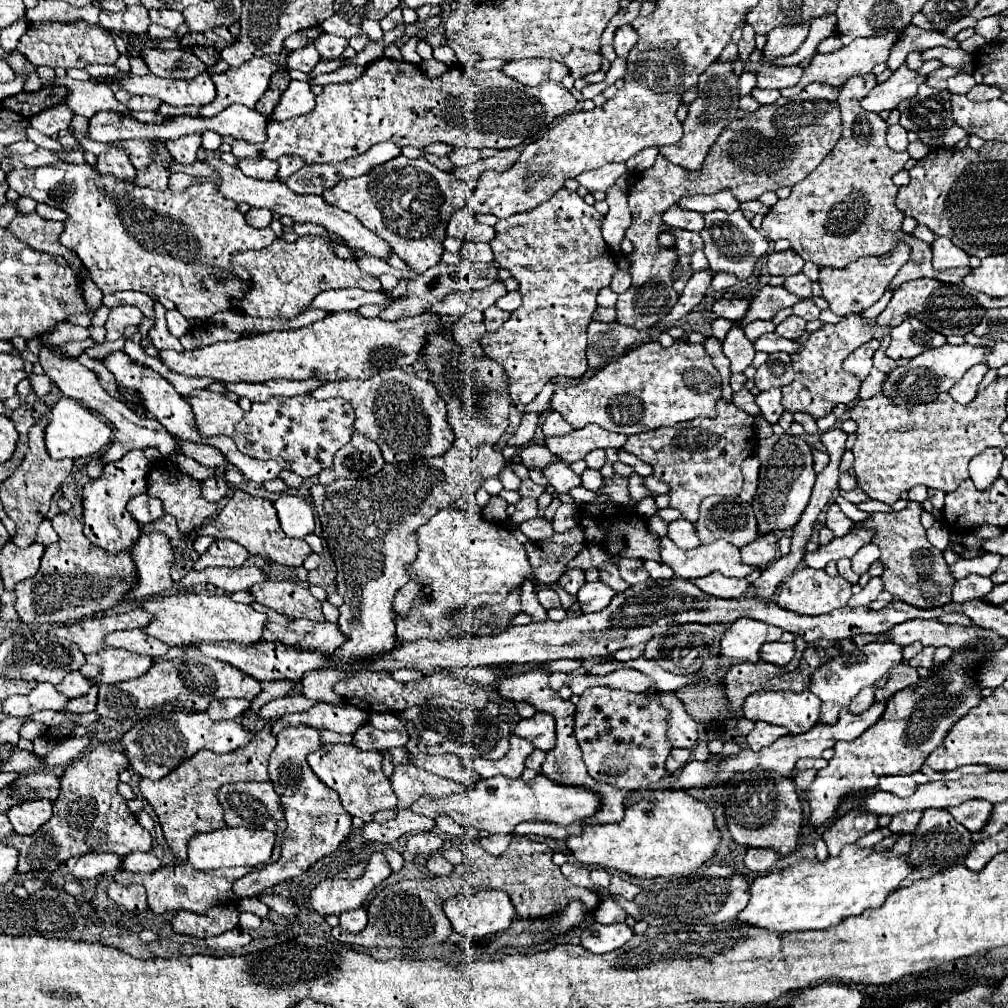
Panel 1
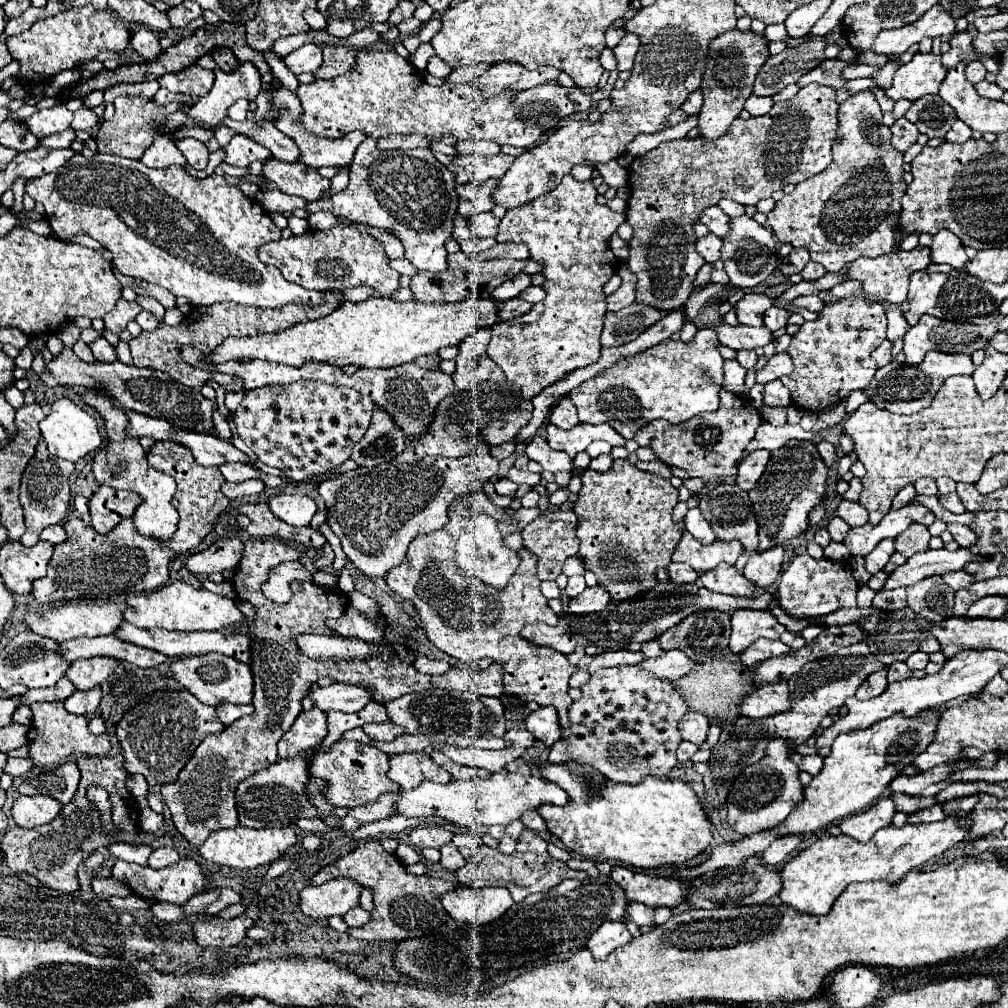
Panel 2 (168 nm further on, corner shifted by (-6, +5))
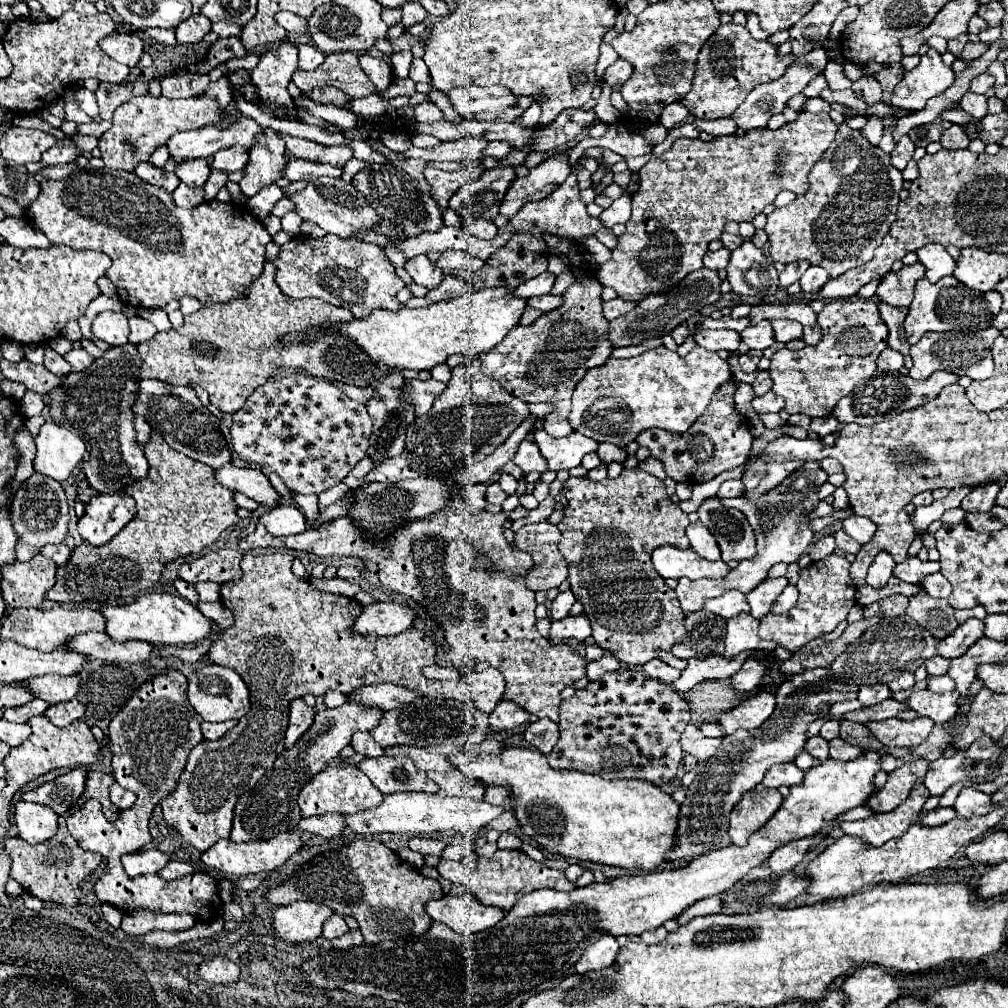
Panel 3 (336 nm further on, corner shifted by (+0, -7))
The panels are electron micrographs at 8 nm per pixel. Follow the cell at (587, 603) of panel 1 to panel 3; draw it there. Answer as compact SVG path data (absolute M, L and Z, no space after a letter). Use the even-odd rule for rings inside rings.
M582 612L578 616L566 616L562 620L554 620L552 628L550 628L550 642L558 644L558 642L564 642L568 638L576 638L576 640L584 642L590 634L592 634L590 620Z

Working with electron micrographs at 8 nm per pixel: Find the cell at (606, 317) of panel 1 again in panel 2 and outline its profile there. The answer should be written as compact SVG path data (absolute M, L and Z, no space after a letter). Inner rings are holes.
M622 266L618 270L618 276L622 278L622 286L614 294L606 296L606 304L608 304L610 312L630 306L636 300L636 276L626 266Z

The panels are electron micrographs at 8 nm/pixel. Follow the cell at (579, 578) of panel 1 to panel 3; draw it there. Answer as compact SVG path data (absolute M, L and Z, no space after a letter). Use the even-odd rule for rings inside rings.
M568 590L568 592L560 592L558 596L556 596L556 600L550 604L550 618L552 620L560 620L560 618L564 618L564 616L568 616L568 612L570 612L570 606L576 602L576 598L574 598L574 594Z

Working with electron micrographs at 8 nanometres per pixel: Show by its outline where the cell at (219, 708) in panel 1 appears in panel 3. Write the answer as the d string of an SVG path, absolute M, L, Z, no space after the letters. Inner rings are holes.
M228 720L228 722L222 722L222 724L204 722L204 724L202 724L202 734L204 734L204 738L208 738L208 740L218 740L224 732L228 732L230 728L234 728L236 724L238 724L238 720Z

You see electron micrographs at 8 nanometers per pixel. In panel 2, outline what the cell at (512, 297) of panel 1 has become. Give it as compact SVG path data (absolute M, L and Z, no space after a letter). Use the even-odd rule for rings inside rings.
M530 286L530 288L526 288L518 298L520 298L520 300L526 300L526 302L536 304L536 302L540 302L540 300L544 300L544 298L546 298L544 294L546 294L546 292L544 292L544 288L542 288L542 286Z

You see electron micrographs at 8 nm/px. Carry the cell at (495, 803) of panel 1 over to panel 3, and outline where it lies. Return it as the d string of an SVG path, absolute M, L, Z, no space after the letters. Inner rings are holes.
M400 792L400 794L384 796L382 804L372 810L346 816L346 822L356 834L366 834L366 836L382 834L382 832L418 836L418 834L430 834L430 832L442 832L442 830L454 830L460 834L468 834L468 832L478 834L502 812L504 812L504 806L492 806L486 800L476 802L470 798L452 798L452 796L446 796L444 792L438 792L438 794Z

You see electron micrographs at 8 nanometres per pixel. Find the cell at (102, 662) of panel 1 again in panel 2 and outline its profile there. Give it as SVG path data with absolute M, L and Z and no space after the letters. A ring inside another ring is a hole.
M84 658L70 664L70 670L66 670L66 678L78 688L78 690L90 690L98 686L100 682L108 680L112 670L120 662L114 658Z

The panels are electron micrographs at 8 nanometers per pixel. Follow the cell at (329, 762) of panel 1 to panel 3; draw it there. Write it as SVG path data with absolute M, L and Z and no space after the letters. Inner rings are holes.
M346 762L338 766L326 764L322 772L318 772L310 782L306 782L300 790L300 810L304 816L324 816L332 812L340 814L356 814L360 810L368 810L378 806L384 800L384 796L374 788L370 778L360 772L358 764Z

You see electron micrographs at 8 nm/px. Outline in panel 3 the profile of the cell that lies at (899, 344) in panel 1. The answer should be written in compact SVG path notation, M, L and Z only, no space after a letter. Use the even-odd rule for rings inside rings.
M986 328L986 330L968 331L962 333L959 331L950 332L927 332L920 338L918 344L910 348L910 356L914 366L910 368L910 378L914 380L924 380L936 370L946 370L954 372L958 376L970 376L972 380L986 380L994 372L992 364L992 344L1000 336L996 328Z

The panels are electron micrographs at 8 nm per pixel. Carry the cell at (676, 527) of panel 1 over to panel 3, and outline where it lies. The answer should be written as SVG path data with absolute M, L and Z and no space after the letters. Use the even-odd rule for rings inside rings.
M694 522L686 528L686 536L690 540L690 548L706 558L706 560L718 560L720 558L720 548L716 544L716 540L712 538L712 534L708 534L708 528L704 528L700 522Z

